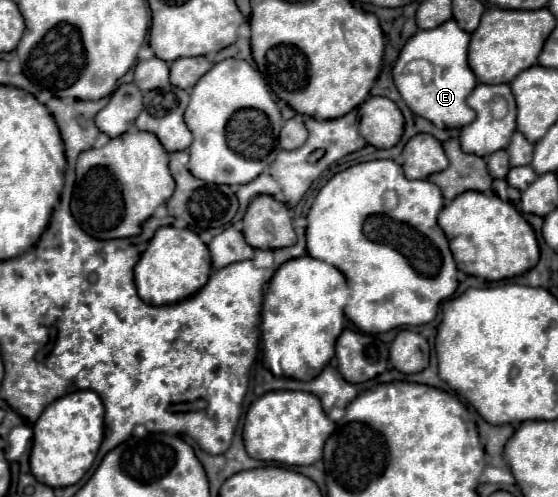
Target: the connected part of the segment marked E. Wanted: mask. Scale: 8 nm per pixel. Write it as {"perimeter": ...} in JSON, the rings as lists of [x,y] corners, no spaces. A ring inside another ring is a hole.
{"perimeter":[[[454,19],[442,23],[434,29],[420,29],[406,41],[406,45],[402,47],[398,61],[392,69],[394,83],[396,83],[404,103],[410,107],[410,111],[428,119],[438,129],[462,129],[476,119],[476,113],[466,105],[466,97],[478,85],[472,69],[468,67],[468,55],[466,55],[468,43],[470,43],[470,33],[460,29]],[[414,59],[426,59],[434,65],[434,79],[430,83],[424,83],[416,75],[404,73],[404,67]]]}

